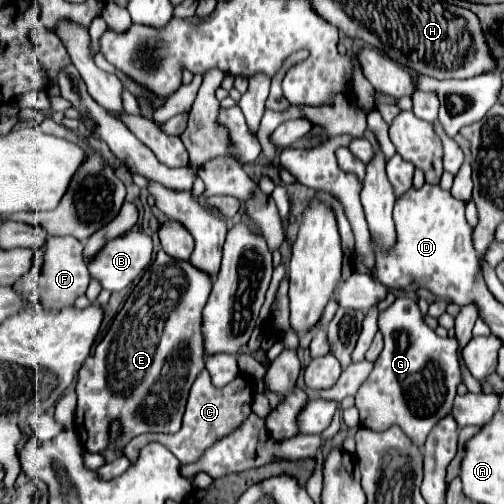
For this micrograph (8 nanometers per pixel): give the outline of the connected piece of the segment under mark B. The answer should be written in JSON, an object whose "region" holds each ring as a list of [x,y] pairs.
{"region":[[[128,231],[108,241],[108,245],[104,245],[104,249],[100,249],[96,257],[92,257],[92,261],[88,263],[88,271],[92,273],[92,279],[96,279],[102,285],[102,289],[112,293],[112,291],[122,291],[136,277],[140,277],[150,265],[150,261],[152,261],[152,239],[142,231]]]}

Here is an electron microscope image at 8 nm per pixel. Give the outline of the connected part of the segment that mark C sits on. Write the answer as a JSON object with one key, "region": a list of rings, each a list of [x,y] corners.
{"region":[[[204,369],[192,389],[190,389],[190,395],[188,395],[188,403],[186,403],[186,413],[184,413],[184,421],[182,421],[182,429],[174,435],[160,435],[160,433],[146,433],[146,435],[138,435],[134,437],[126,449],[124,449],[124,455],[126,459],[130,461],[130,465],[136,463],[138,459],[138,453],[144,445],[152,443],[152,441],[158,441],[162,445],[166,445],[180,461],[180,465],[188,465],[188,463],[194,463],[198,461],[198,457],[212,445],[216,443],[218,439],[222,439],[224,435],[228,435],[230,431],[234,431],[252,411],[252,381],[248,377],[236,377],[232,383],[228,383],[226,387],[222,389],[216,389],[214,385],[210,385],[210,379],[208,379],[208,371]]]}

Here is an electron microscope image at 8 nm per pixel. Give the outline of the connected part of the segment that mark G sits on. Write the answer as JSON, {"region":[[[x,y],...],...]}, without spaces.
{"region":[[[398,297],[378,317],[384,349],[374,361],[374,369],[356,393],[360,423],[374,431],[398,425],[414,445],[424,445],[430,429],[450,413],[460,383],[456,347],[458,341],[438,337],[426,323],[414,299]]]}

